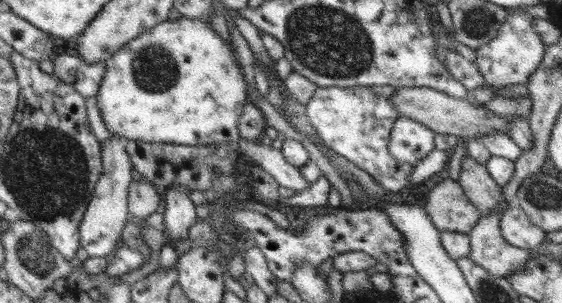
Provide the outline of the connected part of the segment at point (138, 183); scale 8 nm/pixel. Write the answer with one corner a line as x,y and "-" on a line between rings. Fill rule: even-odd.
146,179
132,180
128,188
128,209
132,216
145,219
156,212
160,205
160,194
156,186

